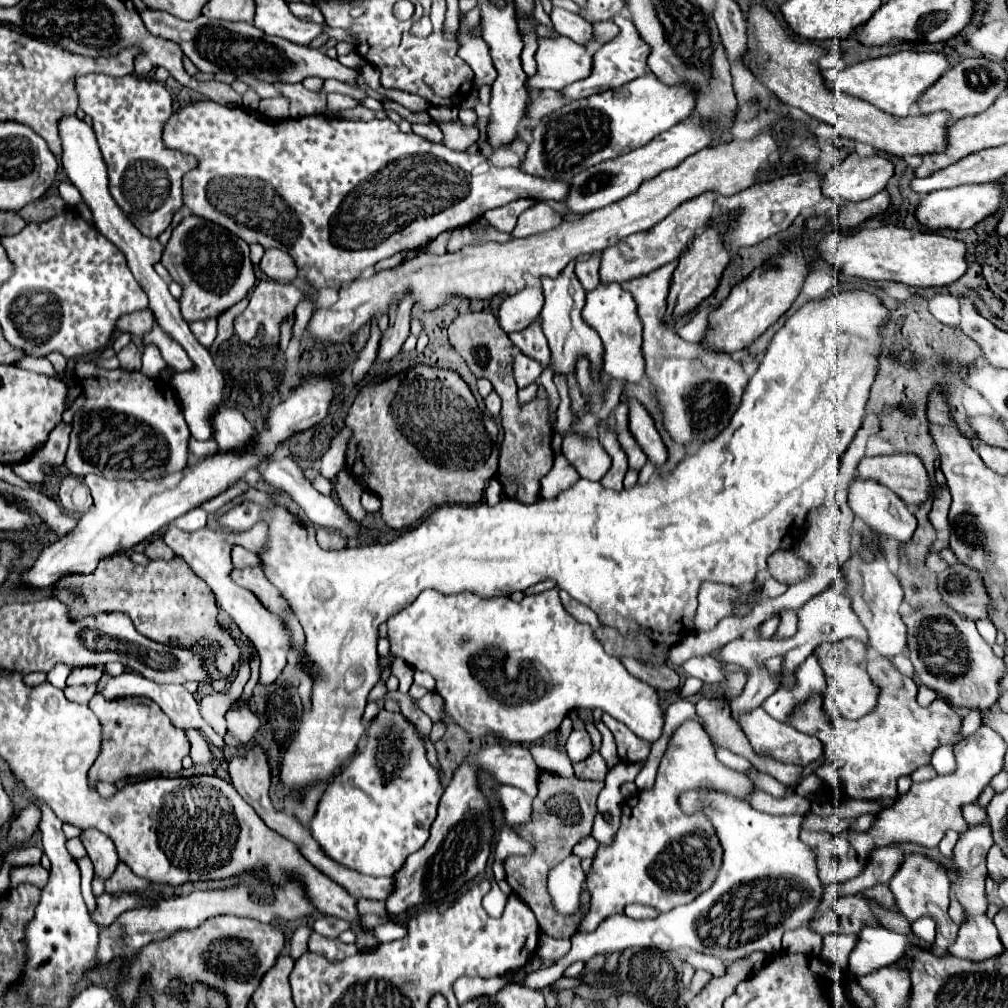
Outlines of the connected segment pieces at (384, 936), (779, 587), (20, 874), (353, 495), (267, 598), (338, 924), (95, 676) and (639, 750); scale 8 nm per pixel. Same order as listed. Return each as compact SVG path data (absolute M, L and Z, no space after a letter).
M383 924L383 926L377 926L375 928L375 934L377 934L377 940L381 942L391 942L391 940L397 940L397 938L403 938L405 936L405 926L399 926L399 924Z
M769 578L769 580L765 582L765 586L763 586L763 592L765 592L769 598L777 598L777 596L781 596L785 590L787 590L787 586L781 584L781 582L777 582L775 578Z
M41 864L19 866L19 868L11 870L11 888L15 888L21 882L31 882L37 888L43 888L47 884L47 876L49 876L49 872Z
M341 470L337 474L339 482L335 486L337 494L339 494L339 500L341 500L341 506L347 510L347 514L355 520L355 522L363 522L363 518L367 516L365 508L361 506L361 494L365 492L357 480L347 472L347 470Z
M259 566L233 568L231 570L231 580L235 580L235 584L251 590L275 614L283 614L283 610L287 608L287 602L283 600L279 590L265 578L265 574Z
M319 916L313 924L317 934L323 934L327 938L337 938L343 930L349 930L349 922L339 920L335 916Z
M83 666L75 668L69 678L67 686L77 686L77 684L95 684L101 678L101 668L99 666Z
M607 712L603 714L603 722L613 732L615 744L617 744L617 756L623 762L637 762L649 756L651 744L647 744L647 740L639 740L625 724L619 724L619 720L615 720L613 716L607 716Z

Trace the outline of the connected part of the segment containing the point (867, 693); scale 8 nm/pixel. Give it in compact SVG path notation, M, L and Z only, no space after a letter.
M841 640L839 644L823 644L823 648L819 648L819 652L813 652L813 656L819 656L823 672L827 676L827 690L823 696L823 704L825 704L825 710L833 718L859 720L875 708L879 688L871 680L871 676L865 668L867 654L869 654L867 646L859 644L859 640Z

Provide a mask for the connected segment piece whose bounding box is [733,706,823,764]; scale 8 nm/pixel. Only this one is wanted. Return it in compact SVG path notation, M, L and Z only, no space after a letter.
M761 706L753 708L751 712L735 714L733 718L743 728L743 732L747 734L747 738L751 742L751 748L755 748L755 754L759 754L759 756L771 756L773 760L779 760L783 764L809 764L823 756L823 744L819 744L817 738L807 736L807 734L799 732L797 728L791 728L787 724L773 720L767 712L763 712Z

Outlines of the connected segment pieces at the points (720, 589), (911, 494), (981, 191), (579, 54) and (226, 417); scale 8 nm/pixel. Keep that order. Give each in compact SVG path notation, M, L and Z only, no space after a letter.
M705 582L699 590L699 608L695 614L695 632L713 630L717 622L731 616L733 602L745 602L747 594L741 594L733 586Z
M915 454L861 458L857 472L861 478L873 478L891 488L905 504L917 506L929 498L933 500L939 490Z
M991 182L991 184L965 184L959 188L949 188L949 190L935 190L927 196L921 198L917 206L917 218L921 224L929 226L931 230L937 228L971 228L977 222L985 220L987 216L995 214L1001 206L1001 198L1005 194L1005 184L1003 182Z
M567 36L555 40L539 38L535 60L537 74L527 80L531 90L561 90L591 74L591 50L567 40Z
M219 406L211 422L213 438L223 452L231 448L241 448L255 436L255 428L245 420L245 416L237 408Z

